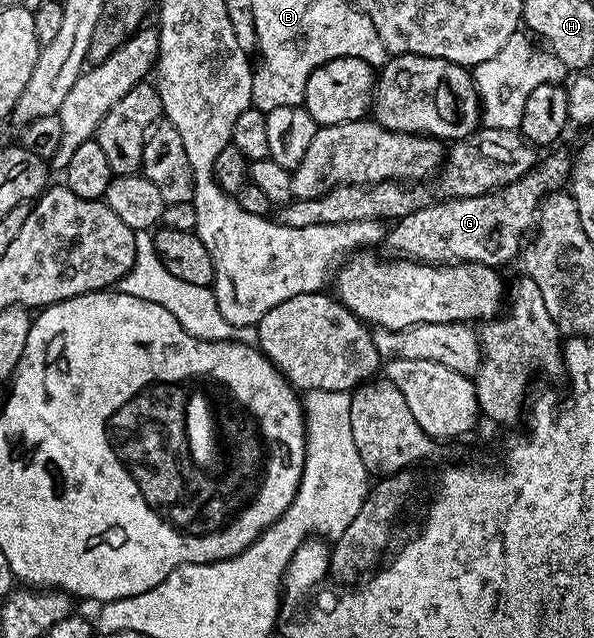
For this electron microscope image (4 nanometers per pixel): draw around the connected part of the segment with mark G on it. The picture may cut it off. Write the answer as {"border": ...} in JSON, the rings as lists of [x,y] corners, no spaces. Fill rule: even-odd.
{"border":[[[558,151],[555,155],[539,158],[534,168],[520,181],[512,181],[512,185],[497,187],[494,191],[484,193],[480,197],[460,197],[459,199],[443,198],[443,203],[431,202],[429,207],[421,207],[397,220],[394,227],[385,232],[385,246],[390,246],[395,256],[413,259],[420,263],[483,263],[495,269],[501,263],[510,263],[519,258],[520,248],[524,240],[531,234],[540,214],[543,199],[554,191],[561,191],[567,186],[570,178],[572,159],[569,154]]]}

